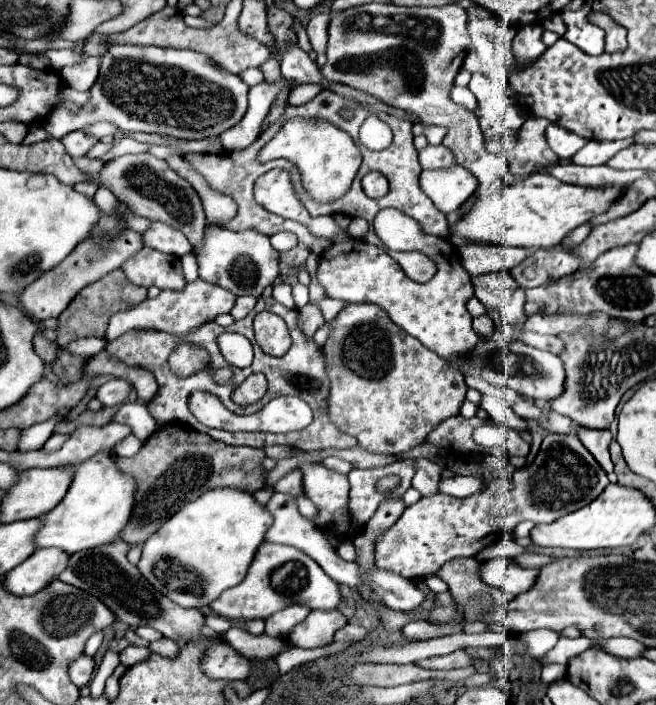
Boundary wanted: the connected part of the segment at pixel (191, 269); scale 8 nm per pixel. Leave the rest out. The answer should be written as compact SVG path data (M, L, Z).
M193 254L183 256L181 264L183 264L183 272L185 272L187 282L193 282L197 278L197 260L195 260L195 256Z

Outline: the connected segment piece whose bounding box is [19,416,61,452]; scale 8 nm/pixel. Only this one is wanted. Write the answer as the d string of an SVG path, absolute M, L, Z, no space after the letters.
M53 416L53 418L45 420L45 422L41 422L41 424L35 424L35 426L31 426L31 428L25 428L25 430L23 430L23 436L21 436L21 440L19 440L19 450L21 450L21 452L29 452L29 450L39 450L39 448L43 448L43 444L47 442L47 438L53 434L55 426L59 424L59 420L61 420L61 418Z

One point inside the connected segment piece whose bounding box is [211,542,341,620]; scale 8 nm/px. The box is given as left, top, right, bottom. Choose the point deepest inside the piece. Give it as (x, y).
(280, 575)

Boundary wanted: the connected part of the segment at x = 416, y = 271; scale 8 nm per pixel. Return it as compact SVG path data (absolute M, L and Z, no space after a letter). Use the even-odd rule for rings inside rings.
M387 250L387 254L399 262L399 266L403 268L403 272L415 280L415 282L427 282L435 276L435 264L431 264L431 260L427 256L423 256L421 252L393 252Z

